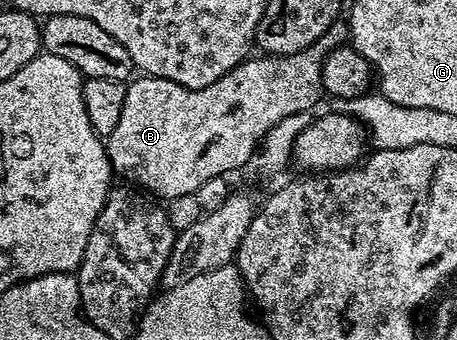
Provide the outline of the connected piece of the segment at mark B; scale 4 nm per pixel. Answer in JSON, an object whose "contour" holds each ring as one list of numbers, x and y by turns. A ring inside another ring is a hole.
{"contour":[[337,21,331,23,326,29,326,33,322,33,322,37,318,37,318,41,314,41,314,45,310,45,306,49,302,49,293,55,269,55,264,53,259,56,261,59,249,57,245,59,243,63,237,65,232,71,227,71,221,79,214,81,210,85,206,85,202,89,190,89,189,87,178,85,169,79,159,79,153,75,133,78,131,82,127,84,128,92,126,93,126,102,122,105,122,117,118,120,118,126,114,129,114,133,110,133,106,137,108,160,110,161,113,172,115,172,119,178,120,175,124,178,121,180,135,185,141,192,147,193,149,196,155,197,160,201,167,201,174,197,194,195,198,189,202,189,202,185,206,185,206,181,210,181,210,177,218,177,219,175,227,176,229,174,228,171,236,171,243,163,247,164,252,156,257,154,260,142,264,140,266,133,270,133,270,129,274,129,274,125,278,125,280,121,286,117,290,117,294,113,312,111,313,108,315,108,315,103,318,102,319,99,323,100,325,98,324,86,322,85,322,67,324,65,324,59,327,58,331,51,345,46,345,44,349,42,349,39,347,22]]}

